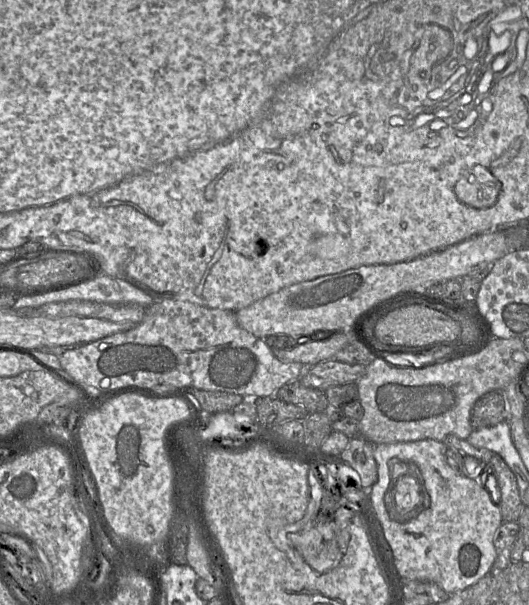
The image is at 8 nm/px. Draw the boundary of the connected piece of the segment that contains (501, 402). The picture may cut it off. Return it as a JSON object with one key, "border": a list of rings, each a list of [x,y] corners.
{"border":[[[496,389],[484,394],[471,411],[473,430],[495,426],[503,421],[509,423],[510,403],[505,389]]]}

